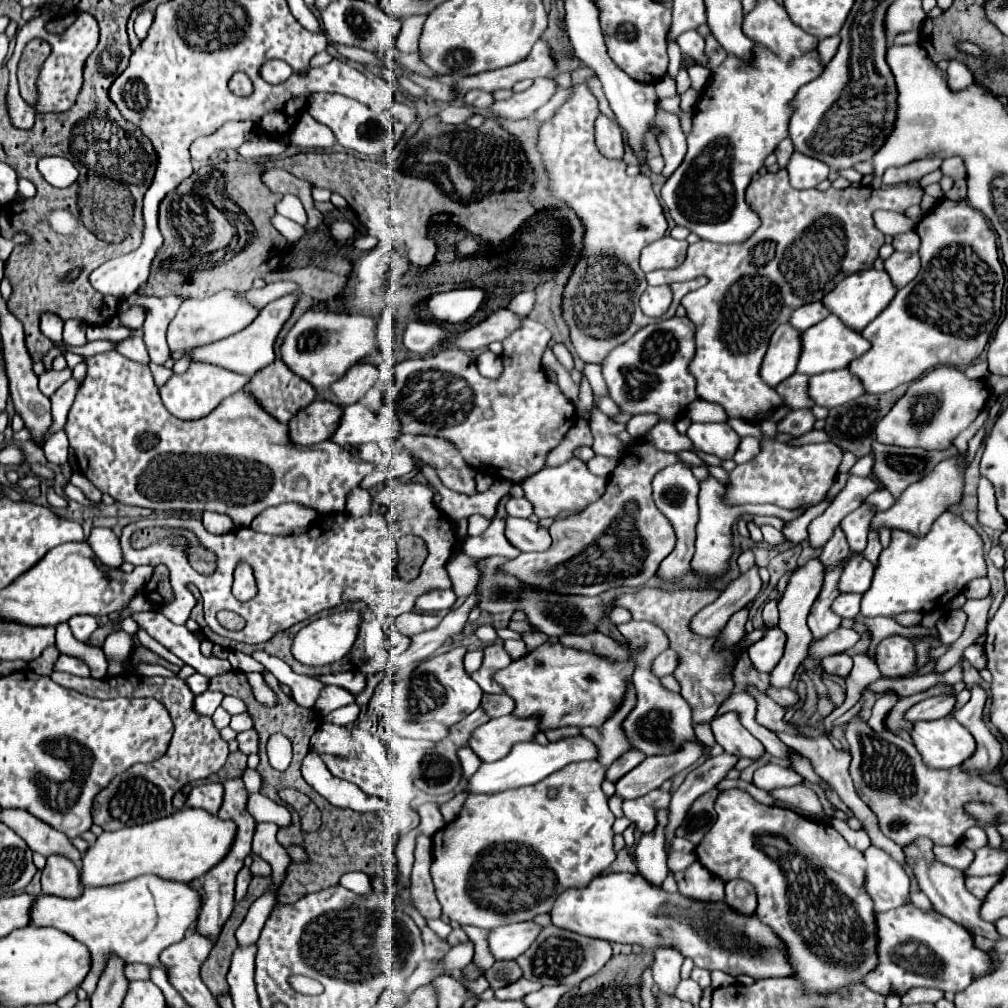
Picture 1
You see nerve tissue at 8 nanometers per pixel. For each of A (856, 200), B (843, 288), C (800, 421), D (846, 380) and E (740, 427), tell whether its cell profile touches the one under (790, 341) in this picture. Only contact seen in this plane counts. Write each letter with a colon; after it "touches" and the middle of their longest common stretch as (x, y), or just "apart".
A: touches (766, 353)
B: apart
C: apart
D: apart
E: apart

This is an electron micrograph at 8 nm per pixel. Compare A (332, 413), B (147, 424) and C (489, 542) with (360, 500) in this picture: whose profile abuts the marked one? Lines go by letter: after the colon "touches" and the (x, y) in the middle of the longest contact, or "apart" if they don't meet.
A: apart
B: touches (346, 497)
C: apart

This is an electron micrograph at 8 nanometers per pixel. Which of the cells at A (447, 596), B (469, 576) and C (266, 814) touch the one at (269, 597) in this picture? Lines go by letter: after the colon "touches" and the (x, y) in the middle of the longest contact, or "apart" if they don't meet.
A: touches (429, 590)
B: touches (448, 576)
C: apart

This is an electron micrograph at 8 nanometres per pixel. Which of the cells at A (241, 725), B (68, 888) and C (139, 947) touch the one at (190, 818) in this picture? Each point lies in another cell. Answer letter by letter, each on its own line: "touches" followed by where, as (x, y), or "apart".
A: apart
B: touches (80, 879)
C: touches (139, 876)

